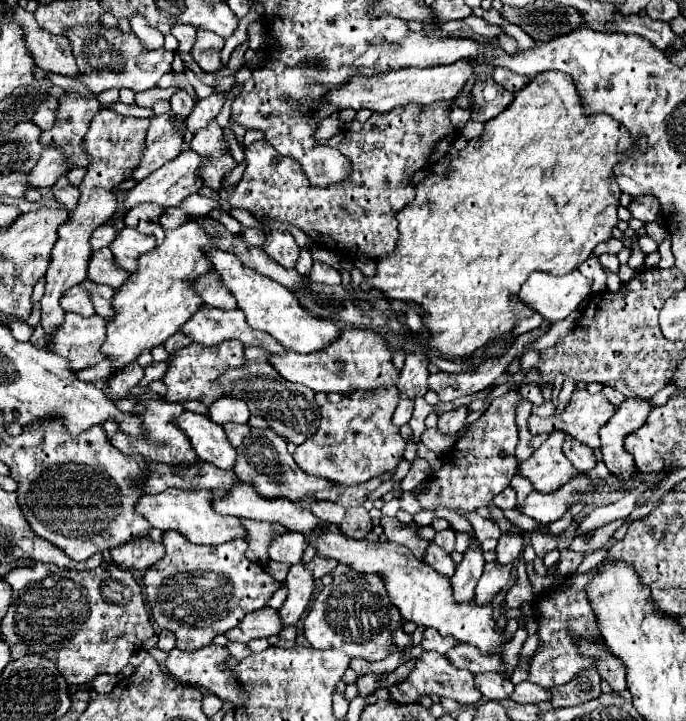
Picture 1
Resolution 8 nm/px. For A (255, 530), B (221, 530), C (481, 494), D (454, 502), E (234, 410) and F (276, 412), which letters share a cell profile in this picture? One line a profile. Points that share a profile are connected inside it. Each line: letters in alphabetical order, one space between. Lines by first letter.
A
B
C D
E
F

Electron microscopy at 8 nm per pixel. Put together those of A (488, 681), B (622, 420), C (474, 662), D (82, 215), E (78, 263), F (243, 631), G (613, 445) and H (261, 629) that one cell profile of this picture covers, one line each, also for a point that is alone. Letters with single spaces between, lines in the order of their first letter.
A
B G
C
D E
F H

